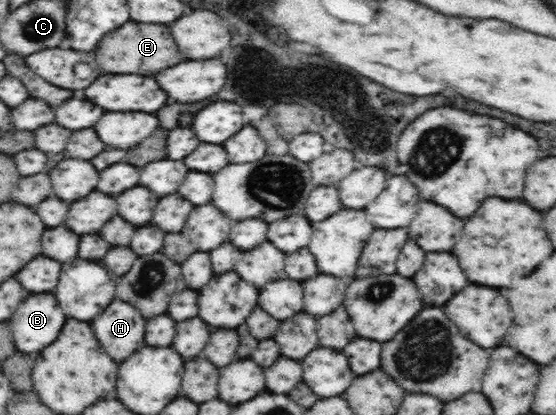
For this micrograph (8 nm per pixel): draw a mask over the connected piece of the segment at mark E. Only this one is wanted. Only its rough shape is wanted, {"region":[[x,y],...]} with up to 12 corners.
{"region":[[125,23],[95,51],[105,73],[177,65],[167,25]]}

